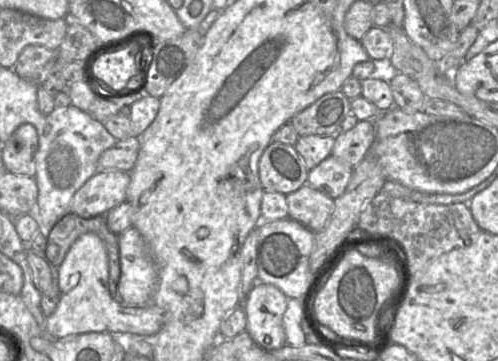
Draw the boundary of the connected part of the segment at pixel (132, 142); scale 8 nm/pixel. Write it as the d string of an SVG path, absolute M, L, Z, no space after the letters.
M133 135L105 150L98 161L99 170L121 170L130 172L138 157L140 148L139 139Z

